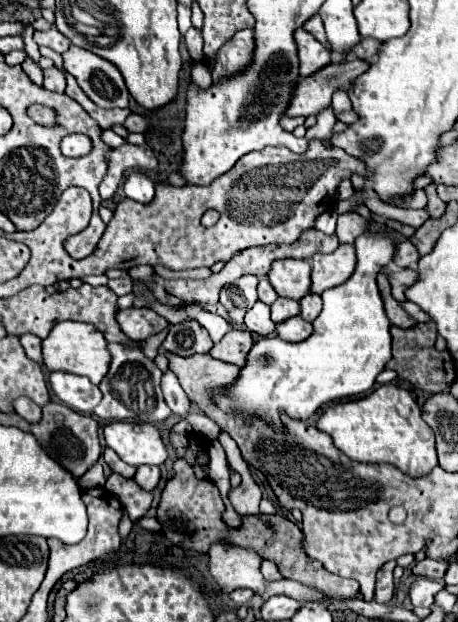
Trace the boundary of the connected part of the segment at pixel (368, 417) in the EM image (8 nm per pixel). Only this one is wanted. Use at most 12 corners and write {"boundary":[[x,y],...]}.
{"boundary":[[384,384],[316,426],[356,462],[426,476],[434,432],[408,390]]}

